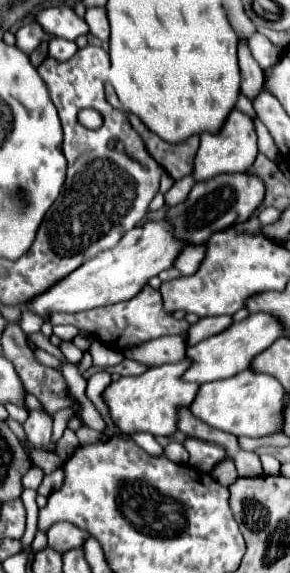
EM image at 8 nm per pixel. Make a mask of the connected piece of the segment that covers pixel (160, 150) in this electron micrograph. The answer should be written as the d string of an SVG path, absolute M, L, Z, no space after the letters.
M127 114L127 118L129 118L131 126L145 140L149 154L167 170L167 174L173 180L181 180L183 176L191 174L193 156L199 148L199 136L189 136L185 142L171 144L171 142L165 142L163 138L159 138L157 134L153 134L135 114Z

